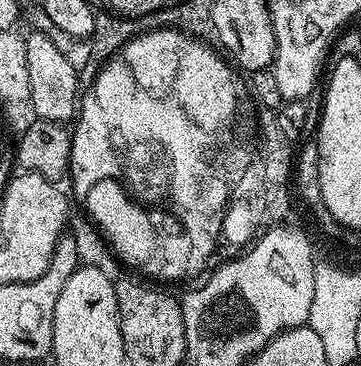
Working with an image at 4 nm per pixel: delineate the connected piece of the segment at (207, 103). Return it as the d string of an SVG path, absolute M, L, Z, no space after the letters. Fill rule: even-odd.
M172 29L147 31L129 39L102 66L105 68L98 73L93 88L86 95L84 92L75 119L77 128L71 131L73 148L69 158L69 175L81 183L82 200L95 189L95 184L113 183L143 213L147 209L147 215L157 211L161 217L173 219L187 237L187 251L199 251L199 259L206 264L215 255L213 235L217 235L225 191L244 171L258 138L258 116L242 76L213 51L212 46Z

